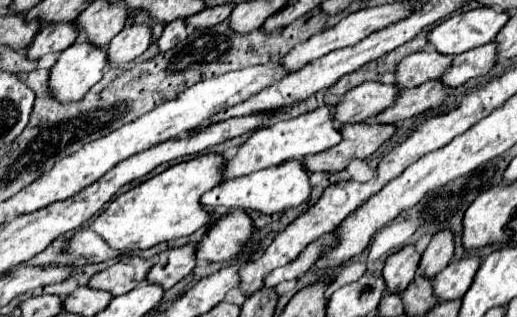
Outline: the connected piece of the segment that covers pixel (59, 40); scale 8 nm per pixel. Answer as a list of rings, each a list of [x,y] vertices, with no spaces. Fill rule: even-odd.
[[[73,23],[45,25],[35,35],[33,43],[27,47],[27,59],[29,61],[39,61],[47,53],[61,53],[69,45],[73,45],[75,39],[77,39],[77,31],[73,29]]]

